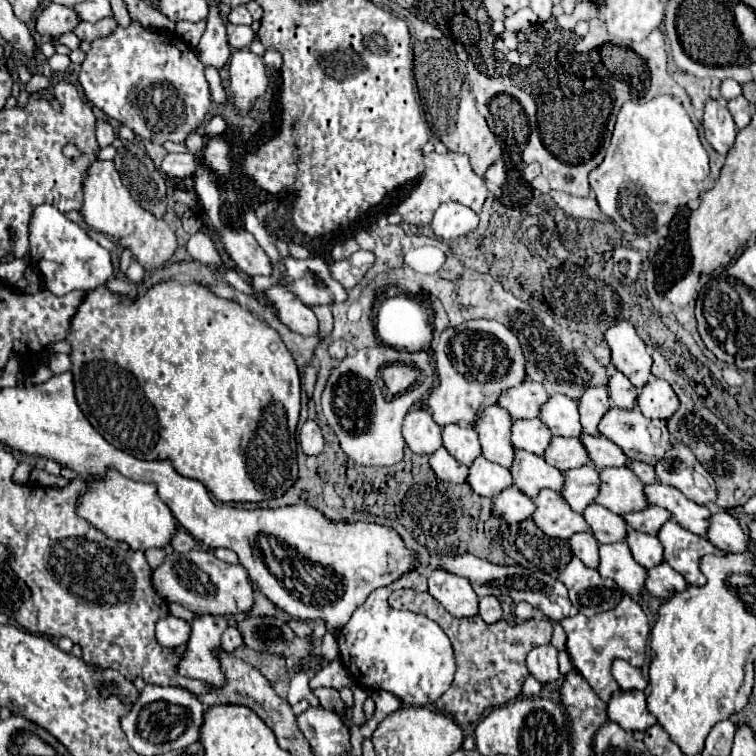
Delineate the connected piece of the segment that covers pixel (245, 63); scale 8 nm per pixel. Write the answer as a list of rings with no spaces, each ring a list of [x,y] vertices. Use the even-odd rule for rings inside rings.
[[[248,48],[234,50],[230,56],[230,90],[234,106],[240,112],[252,110],[254,102],[266,92],[266,86],[268,78],[262,58],[252,54]]]

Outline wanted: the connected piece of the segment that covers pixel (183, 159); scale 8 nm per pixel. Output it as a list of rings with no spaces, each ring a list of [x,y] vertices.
[[[184,152],[184,154],[168,154],[164,160],[162,160],[162,166],[160,170],[166,174],[166,176],[174,176],[174,178],[188,178],[196,172],[196,156],[190,154],[190,152]]]

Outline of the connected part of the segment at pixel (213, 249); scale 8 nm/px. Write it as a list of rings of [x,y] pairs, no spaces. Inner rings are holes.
[[[196,232],[190,236],[190,240],[186,242],[186,252],[202,264],[214,264],[214,266],[226,268],[222,258],[220,258],[220,252],[218,252],[214,238],[204,234],[204,232]]]

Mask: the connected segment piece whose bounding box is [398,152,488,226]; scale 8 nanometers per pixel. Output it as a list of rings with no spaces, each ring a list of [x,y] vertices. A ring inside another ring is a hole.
[[[446,152],[446,154],[426,154],[426,170],[424,175],[420,177],[420,184],[417,185],[412,194],[408,196],[400,206],[398,206],[398,214],[402,216],[402,220],[406,224],[412,226],[428,226],[432,222],[434,212],[438,210],[440,204],[444,202],[460,202],[468,208],[472,208],[474,212],[480,212],[484,206],[484,200],[488,198],[488,188],[482,176],[478,176],[468,162],[466,154],[456,154],[456,152]]]

